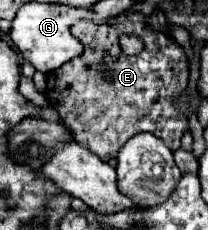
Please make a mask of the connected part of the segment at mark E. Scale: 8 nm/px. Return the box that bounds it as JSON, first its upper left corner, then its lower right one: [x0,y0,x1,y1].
[46,20,188,162]

